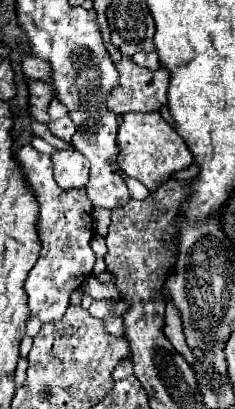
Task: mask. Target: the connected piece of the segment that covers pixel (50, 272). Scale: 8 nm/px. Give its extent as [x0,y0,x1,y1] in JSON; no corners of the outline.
[16,144,96,324]

